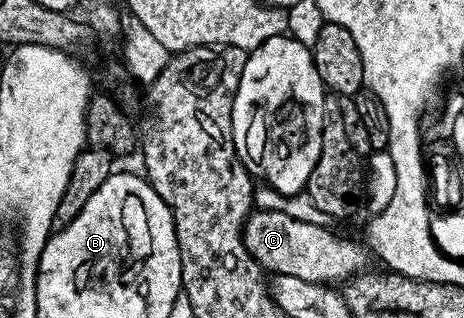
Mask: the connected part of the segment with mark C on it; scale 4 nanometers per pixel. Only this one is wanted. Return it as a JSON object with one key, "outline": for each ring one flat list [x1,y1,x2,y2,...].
{"outline":[[254,210,242,225,242,241,248,254,252,254,254,261,267,273,334,286,338,284,337,280,346,282,365,273,366,263,372,256,361,243,344,240,332,232,329,227,300,222,286,213]]}

